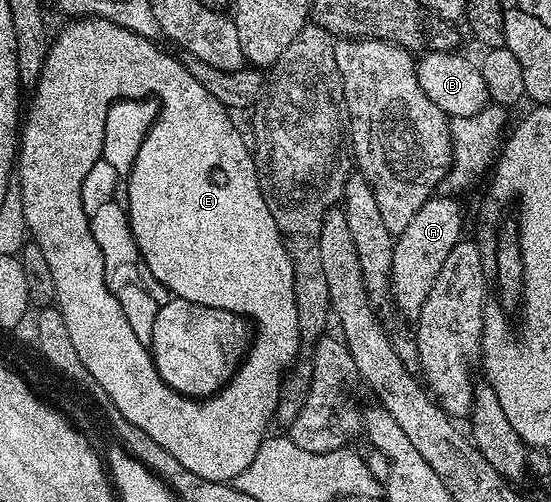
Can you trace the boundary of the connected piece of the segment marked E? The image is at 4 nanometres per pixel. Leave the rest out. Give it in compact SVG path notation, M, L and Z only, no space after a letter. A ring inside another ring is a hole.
M79 18L69 24L71 26L64 27L59 32L58 38L56 34L56 37L51 41L50 51L44 60L44 68L40 72L38 86L32 92L31 98L34 99L31 100L30 107L27 110L25 107L24 117L20 122L20 137L16 155L16 180L20 184L20 200L24 200L26 229L29 237L40 248L40 252L44 252L44 260L48 260L48 268L52 268L52 281L56 284L56 292L54 293L56 308L64 316L64 324L68 327L68 337L72 339L72 348L76 348L76 356L80 356L80 364L84 364L84 368L88 368L92 380L96 380L99 391L107 394L108 400L120 412L120 416L124 416L124 420L128 420L133 426L140 428L140 432L148 432L148 436L152 436L152 440L156 440L156 444L160 444L160 448L164 448L164 452L172 452L172 456L176 456L176 460L180 460L180 464L184 464L184 468L188 468L188 472L196 472L196 476L204 476L204 480L233 483L234 478L240 476L244 472L244 468L248 468L248 464L252 464L252 459L256 456L256 448L260 448L263 438L267 437L266 425L271 425L274 410L278 406L278 398L282 395L284 375L295 365L294 357L298 354L298 346L300 347L298 321L296 320L296 292L292 280L292 260L282 243L280 228L276 228L276 220L272 220L272 212L268 212L268 204L264 204L264 196L258 183L258 168L252 161L251 147L248 145L247 139L245 142L242 139L241 132L234 127L233 120L229 118L231 115L228 113L227 107L222 106L220 100L216 100L211 96L208 88L203 88L182 67L181 61L177 57L173 58L172 55L165 54L158 47L159 43L157 41L140 36L128 28L120 28L103 18ZM147 96L157 97L160 103L158 116L155 118L153 126L144 136L144 144L140 144L140 152L136 152L134 167L131 168L128 175L130 183L126 186L126 200L124 199L125 205L128 207L131 232L134 233L135 242L138 245L141 265L146 267L148 272L164 288L170 290L173 297L190 300L195 304L207 305L209 308L227 309L228 312L243 314L257 330L233 378L218 393L201 400L178 394L173 388L169 387L157 374L151 351L139 340L136 340L136 335L132 332L131 325L128 324L124 309L120 306L117 293L110 290L108 284L105 283L104 258L101 255L100 248L97 247L96 240L93 239L90 216L84 212L80 194L84 176L91 171L92 164L101 159L102 156L104 120L108 120L108 108L116 100L145 98Z

